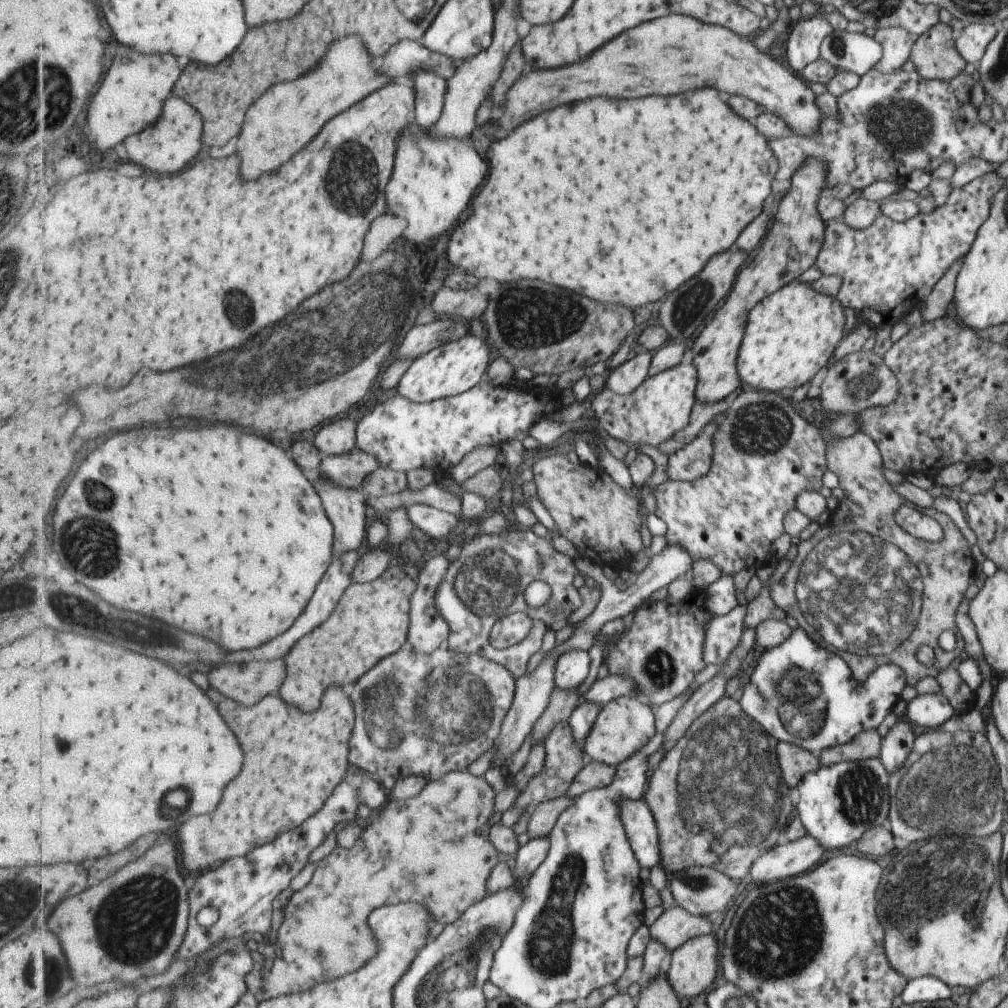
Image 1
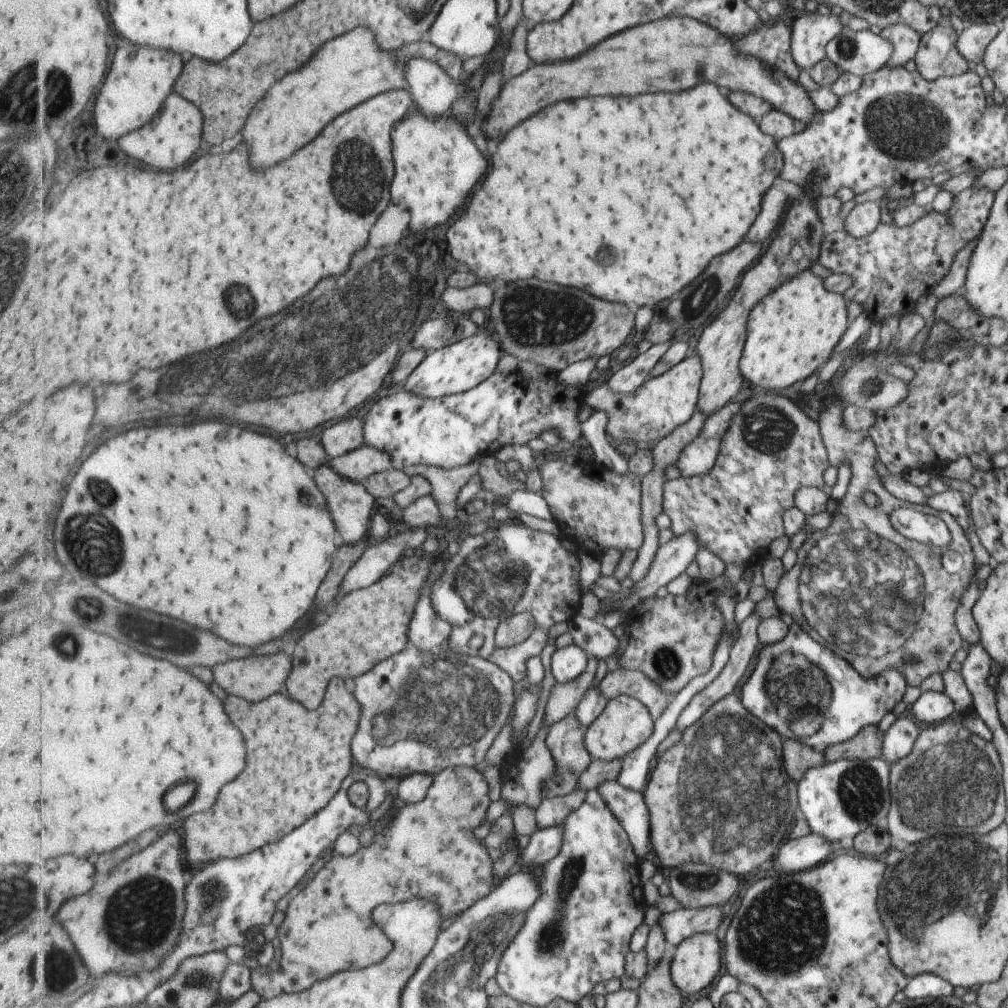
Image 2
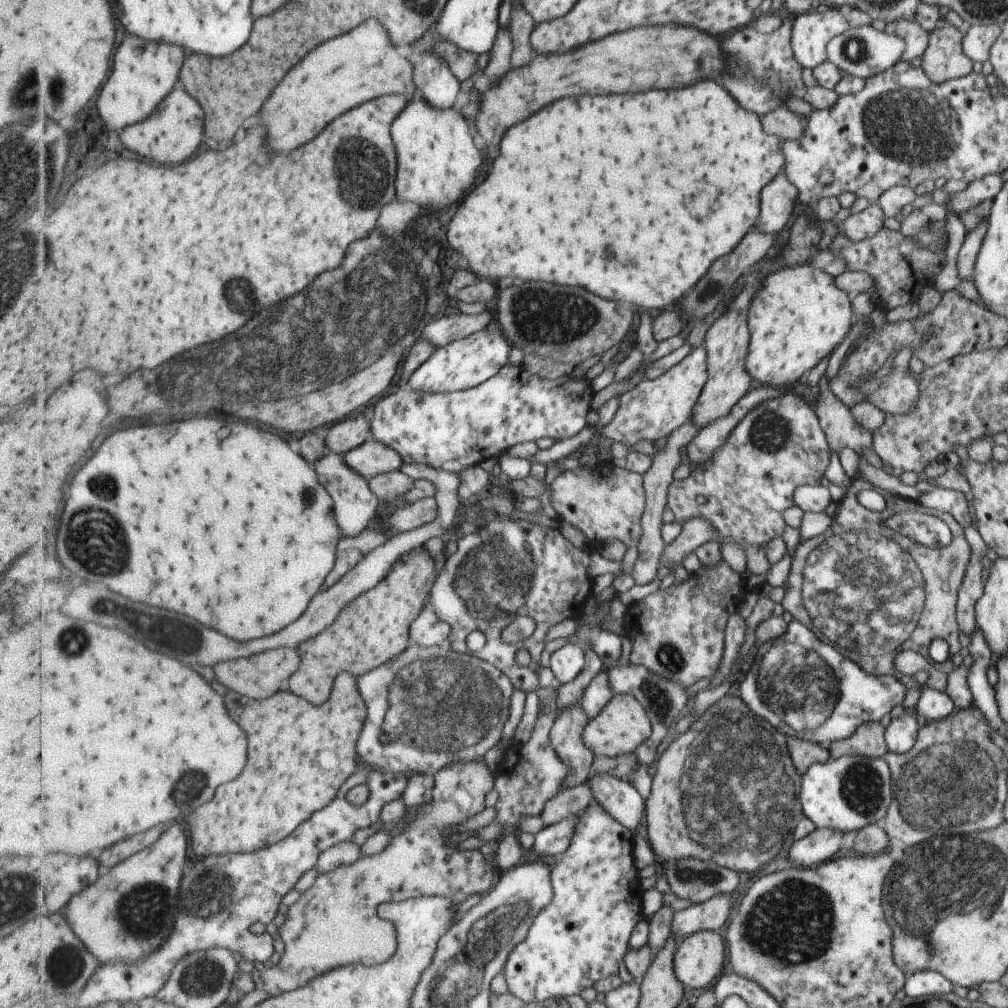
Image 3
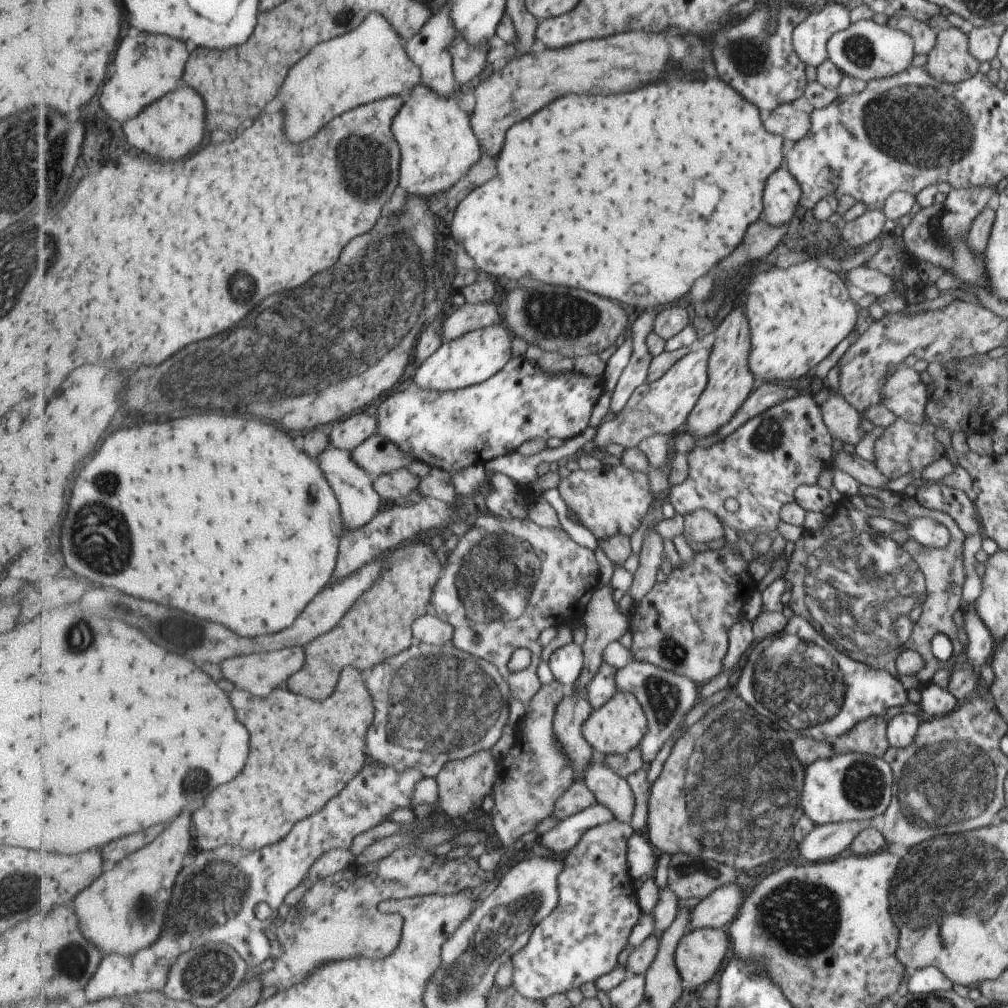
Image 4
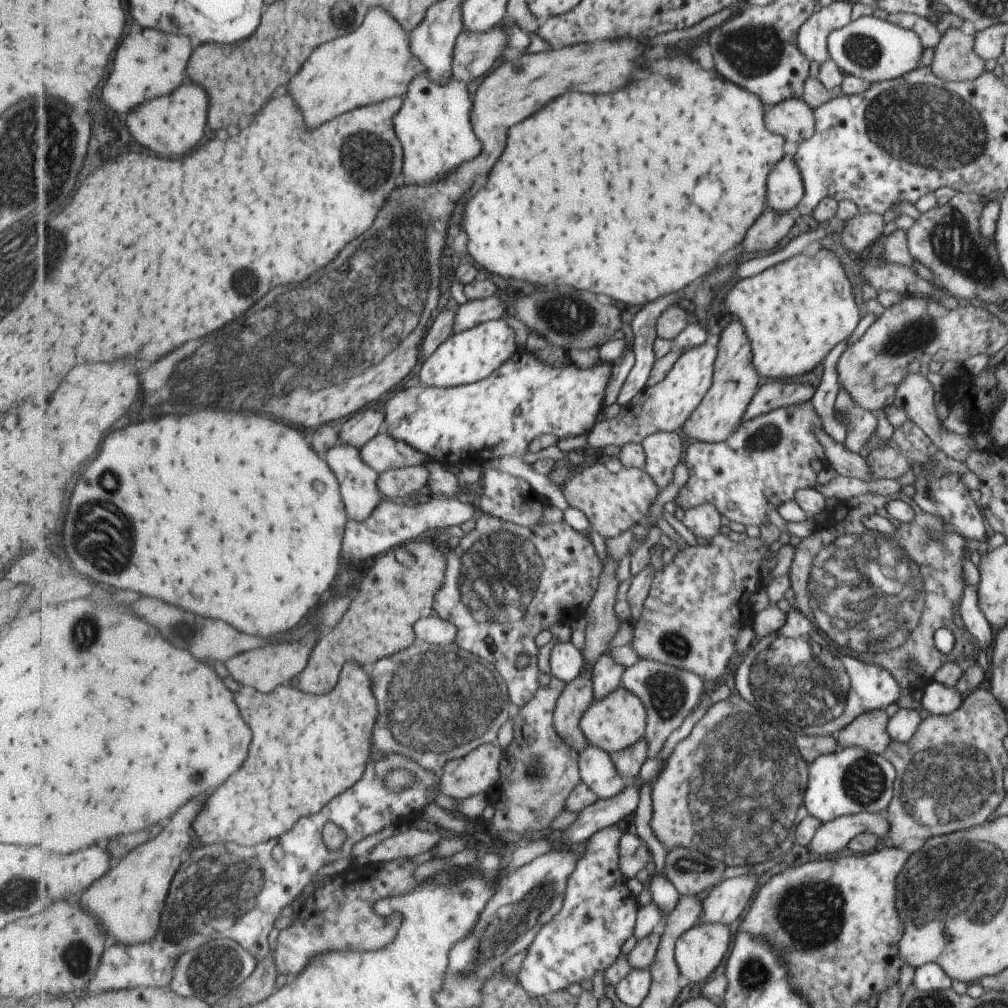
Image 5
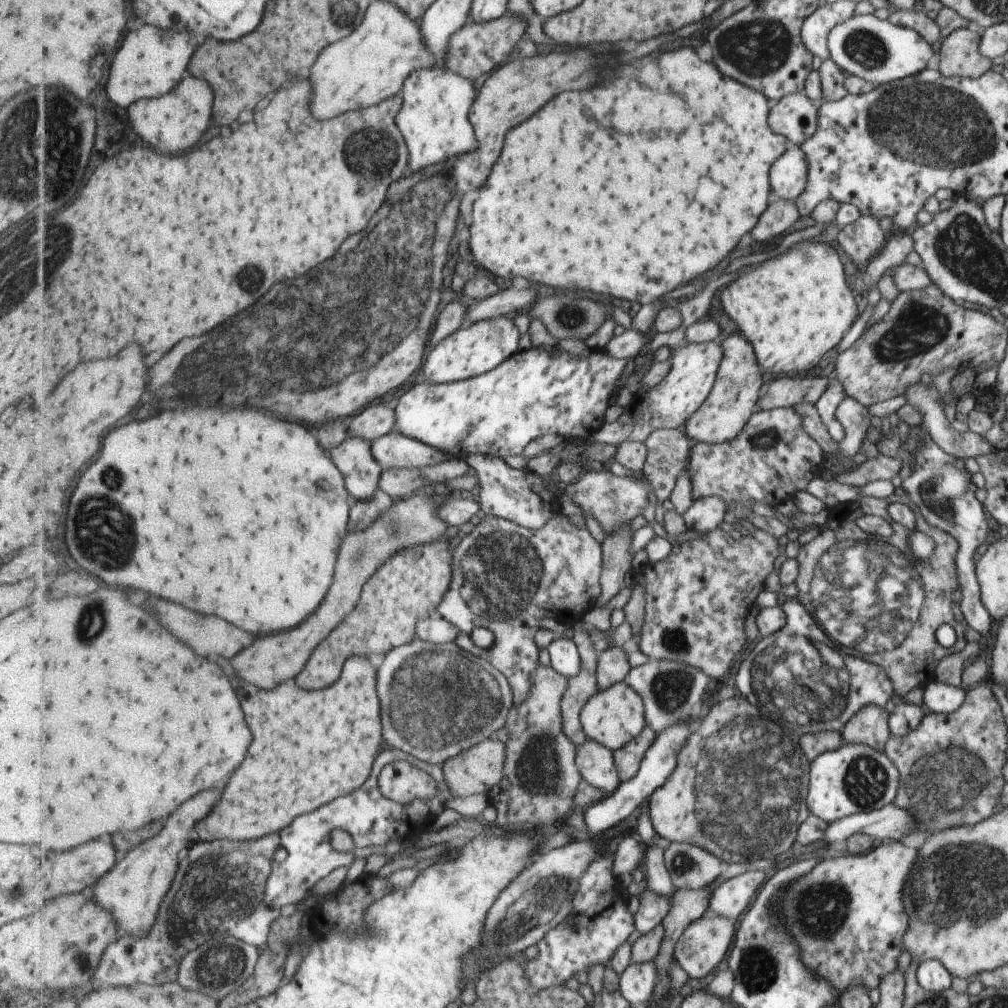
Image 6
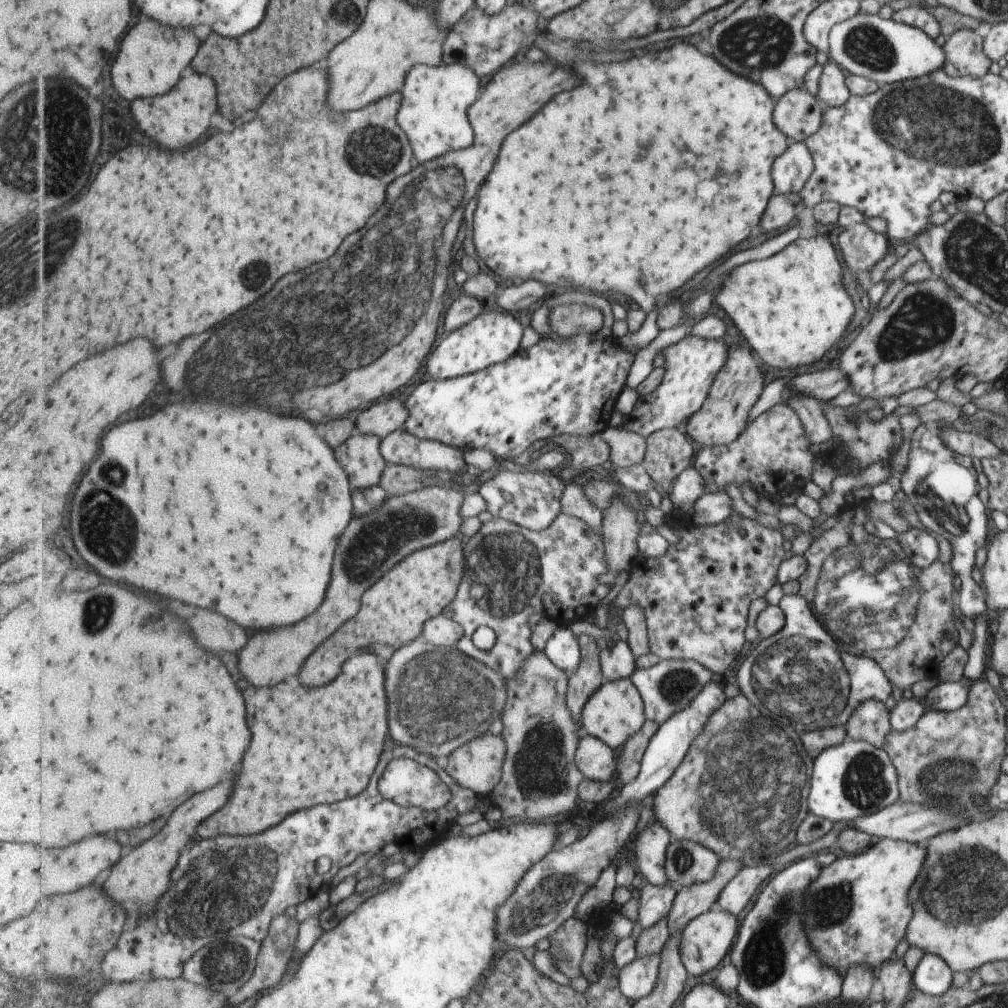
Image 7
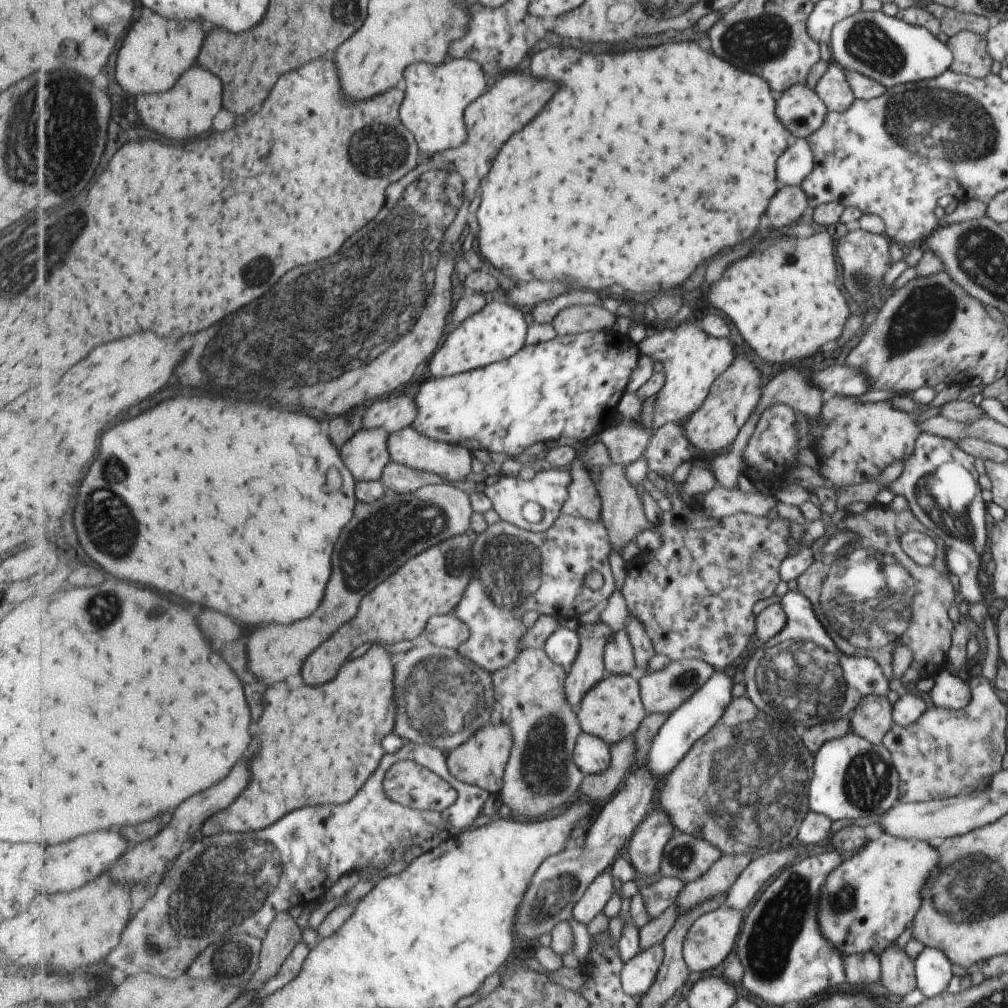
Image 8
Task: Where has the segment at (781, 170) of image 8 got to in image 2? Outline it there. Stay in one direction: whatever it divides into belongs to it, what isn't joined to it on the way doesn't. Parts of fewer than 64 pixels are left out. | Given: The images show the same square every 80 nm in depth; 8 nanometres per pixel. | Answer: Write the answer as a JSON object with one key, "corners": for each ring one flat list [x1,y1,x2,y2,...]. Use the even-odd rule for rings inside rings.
{"corners":[[771,186,765,190,765,194,761,198,761,210,742,240,755,242,755,244,760,244,765,240,773,230,779,227,781,220,783,220,789,206,787,201,787,194,781,188]]}

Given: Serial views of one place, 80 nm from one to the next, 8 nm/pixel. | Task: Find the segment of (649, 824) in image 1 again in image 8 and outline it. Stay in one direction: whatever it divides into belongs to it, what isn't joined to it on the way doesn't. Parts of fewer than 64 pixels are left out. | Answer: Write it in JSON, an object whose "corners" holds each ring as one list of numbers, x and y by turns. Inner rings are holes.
{"corners":[[581,733,574,753,576,763,586,775,599,774,611,764,611,749,602,738]]}

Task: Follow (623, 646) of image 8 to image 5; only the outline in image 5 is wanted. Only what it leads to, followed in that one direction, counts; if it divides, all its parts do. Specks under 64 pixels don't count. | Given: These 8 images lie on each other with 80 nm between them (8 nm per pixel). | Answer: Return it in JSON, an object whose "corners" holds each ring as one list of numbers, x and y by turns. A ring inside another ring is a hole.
{"corners":[[607,650,593,668,594,694,597,699,604,699,614,690,619,689,626,666,617,662]]}

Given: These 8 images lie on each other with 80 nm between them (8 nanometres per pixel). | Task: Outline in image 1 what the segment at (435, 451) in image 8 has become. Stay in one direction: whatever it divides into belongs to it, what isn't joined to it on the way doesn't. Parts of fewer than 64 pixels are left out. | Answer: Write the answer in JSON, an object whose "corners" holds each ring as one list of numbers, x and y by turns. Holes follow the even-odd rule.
{"corners":[[359,448,353,449,344,455,325,456,320,466,319,479,329,479,332,483,345,488,359,488,365,479,383,467,377,456,366,453]]}

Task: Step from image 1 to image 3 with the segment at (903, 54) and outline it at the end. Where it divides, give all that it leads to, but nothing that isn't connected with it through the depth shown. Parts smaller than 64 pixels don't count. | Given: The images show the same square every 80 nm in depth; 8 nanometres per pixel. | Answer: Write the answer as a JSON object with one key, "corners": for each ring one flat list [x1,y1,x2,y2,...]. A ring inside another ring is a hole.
{"corners":[[895,21,886,24,884,32,887,34,897,35,905,42,905,51,903,59,905,62,923,54,927,48,927,34,917,22]]}

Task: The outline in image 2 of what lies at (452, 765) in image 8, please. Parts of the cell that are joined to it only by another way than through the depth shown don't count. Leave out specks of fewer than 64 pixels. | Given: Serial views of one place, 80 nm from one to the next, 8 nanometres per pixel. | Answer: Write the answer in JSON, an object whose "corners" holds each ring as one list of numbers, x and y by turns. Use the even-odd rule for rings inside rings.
{"corners":[[449,766,434,777,425,800,405,804,395,812,391,826,383,834,376,835,373,846,362,846,352,857,335,854,331,860,327,860,323,870,315,874,306,888,289,901,284,921,277,928,281,946,279,963,273,966,264,961,262,968,252,970,252,988,261,996,261,1000,298,993,333,974,367,968,373,966,373,962,380,963,387,958,396,946,374,919,377,905,412,901,422,896,439,903,446,919,455,914,461,916,476,902,489,896,494,889,496,872,487,847,503,848,507,843,509,848,512,843,515,844,515,839,505,834,488,834,482,842,473,836,473,830,485,822,492,804,487,778,479,772,479,767]]}

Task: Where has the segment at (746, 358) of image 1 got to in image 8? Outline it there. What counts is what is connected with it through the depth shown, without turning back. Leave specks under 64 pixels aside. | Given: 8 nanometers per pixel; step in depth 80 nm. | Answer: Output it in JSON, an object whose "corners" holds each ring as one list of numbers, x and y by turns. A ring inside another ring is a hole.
{"corners":[[826,231,807,237,787,233,781,235,777,244,783,244,777,246,777,254,761,252,731,262,721,278,710,284,706,302,733,322,761,360,785,364,809,358,825,342,839,338,849,308,835,282,837,266]]}

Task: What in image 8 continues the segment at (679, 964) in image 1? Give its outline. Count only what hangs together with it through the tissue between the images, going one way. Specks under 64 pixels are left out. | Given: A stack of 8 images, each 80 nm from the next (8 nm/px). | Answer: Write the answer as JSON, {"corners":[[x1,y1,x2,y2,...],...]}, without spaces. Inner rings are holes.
{"corners":[[723,904,723,906,702,914,693,923,684,942,684,957,691,968,691,972,705,972,705,970,715,968,719,962,723,962,723,958,727,956,733,942,735,942,741,918,743,916,739,910]]}

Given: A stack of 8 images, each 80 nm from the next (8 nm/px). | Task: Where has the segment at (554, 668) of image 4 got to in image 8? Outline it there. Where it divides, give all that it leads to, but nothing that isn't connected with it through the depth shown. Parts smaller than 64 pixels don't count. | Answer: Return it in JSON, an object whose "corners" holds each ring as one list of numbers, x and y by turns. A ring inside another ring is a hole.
{"corners":[[576,625,559,626,546,642,545,650,553,662,570,670,580,651,580,634]]}

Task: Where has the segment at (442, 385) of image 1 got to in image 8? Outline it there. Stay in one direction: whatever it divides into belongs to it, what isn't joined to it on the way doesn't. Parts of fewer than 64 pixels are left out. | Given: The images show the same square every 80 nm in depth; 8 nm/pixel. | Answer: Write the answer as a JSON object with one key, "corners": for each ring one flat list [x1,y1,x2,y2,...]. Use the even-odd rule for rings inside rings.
{"corners":[[490,300,483,310,451,329,441,348,437,349,437,354,430,358,428,370,434,377,443,378,507,360,527,344,529,327,525,314,517,305,509,301]]}

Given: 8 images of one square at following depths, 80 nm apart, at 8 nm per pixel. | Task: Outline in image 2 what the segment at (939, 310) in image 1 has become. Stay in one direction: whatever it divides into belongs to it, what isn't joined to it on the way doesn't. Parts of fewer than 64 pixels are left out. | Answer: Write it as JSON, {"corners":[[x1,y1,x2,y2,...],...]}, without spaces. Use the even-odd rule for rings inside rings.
{"corners":[[978,238,968,241,956,253,953,258,952,265,948,274,932,288,932,294,935,294,937,299,944,298,946,295,951,295,956,292,961,292,966,278,966,271,968,270,969,260,973,250,975,249]]}

